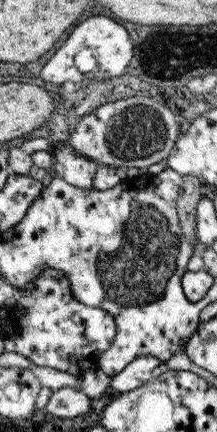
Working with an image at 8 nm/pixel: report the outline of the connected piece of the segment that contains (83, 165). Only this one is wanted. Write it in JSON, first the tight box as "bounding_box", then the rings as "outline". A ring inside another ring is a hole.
{"bounding_box":[51,145,99,188],"outline":[[[68,145],[54,152],[54,156],[56,156],[55,165],[51,169],[54,176],[61,177],[77,188],[93,188],[93,178],[96,176],[99,164],[75,154]]]}

